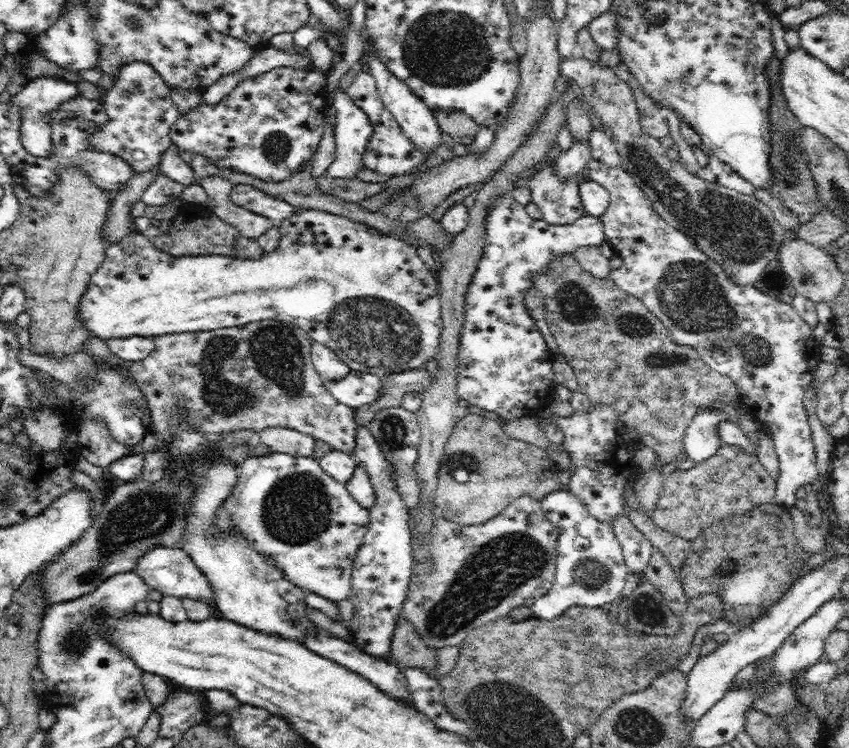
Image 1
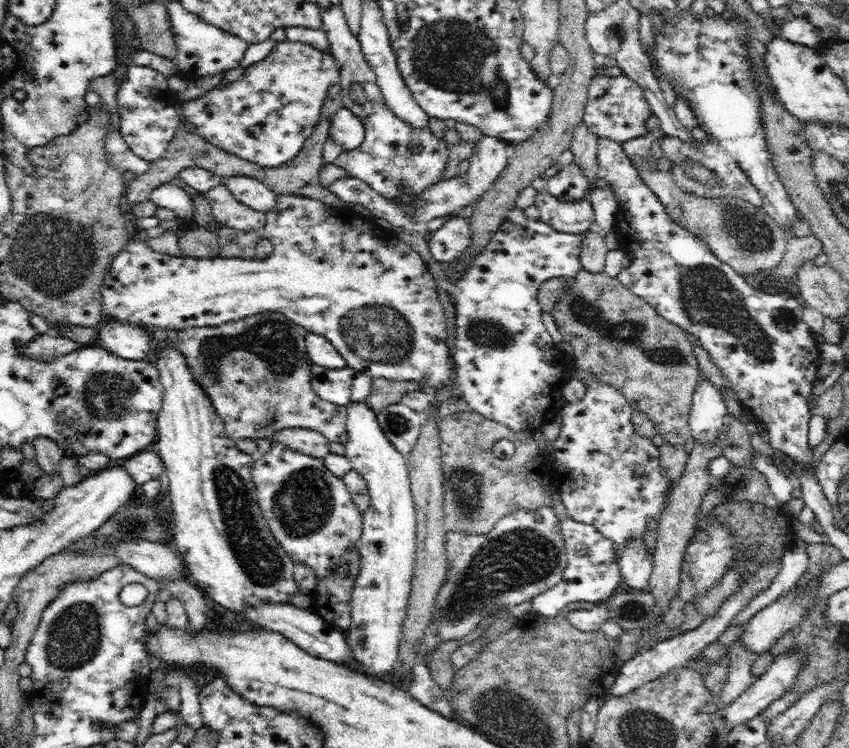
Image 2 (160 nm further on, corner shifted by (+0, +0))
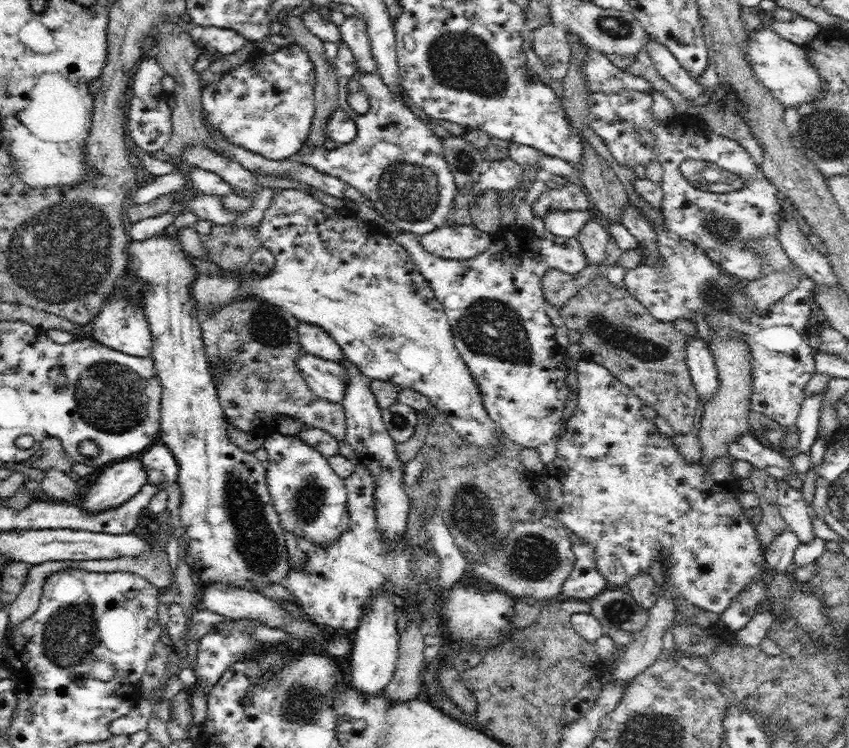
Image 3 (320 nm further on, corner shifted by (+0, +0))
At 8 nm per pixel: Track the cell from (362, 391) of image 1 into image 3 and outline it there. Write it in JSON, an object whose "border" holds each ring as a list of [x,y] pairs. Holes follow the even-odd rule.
{"border":[[[300,351],[296,365],[316,396],[332,403],[344,400],[348,388],[346,366],[332,360],[320,359],[306,351]]]}

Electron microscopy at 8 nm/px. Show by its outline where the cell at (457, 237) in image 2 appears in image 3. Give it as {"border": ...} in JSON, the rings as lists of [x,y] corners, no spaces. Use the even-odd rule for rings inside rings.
{"border":[[[446,223],[420,236],[424,250],[448,260],[468,260],[492,244],[492,234],[471,225]]]}

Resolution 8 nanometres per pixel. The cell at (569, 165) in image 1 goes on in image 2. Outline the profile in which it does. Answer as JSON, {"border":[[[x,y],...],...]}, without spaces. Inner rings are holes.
{"border":[[[572,162],[556,175],[546,180],[546,190],[556,198],[566,202],[578,202],[588,195],[591,182],[582,174],[582,169]]]}

